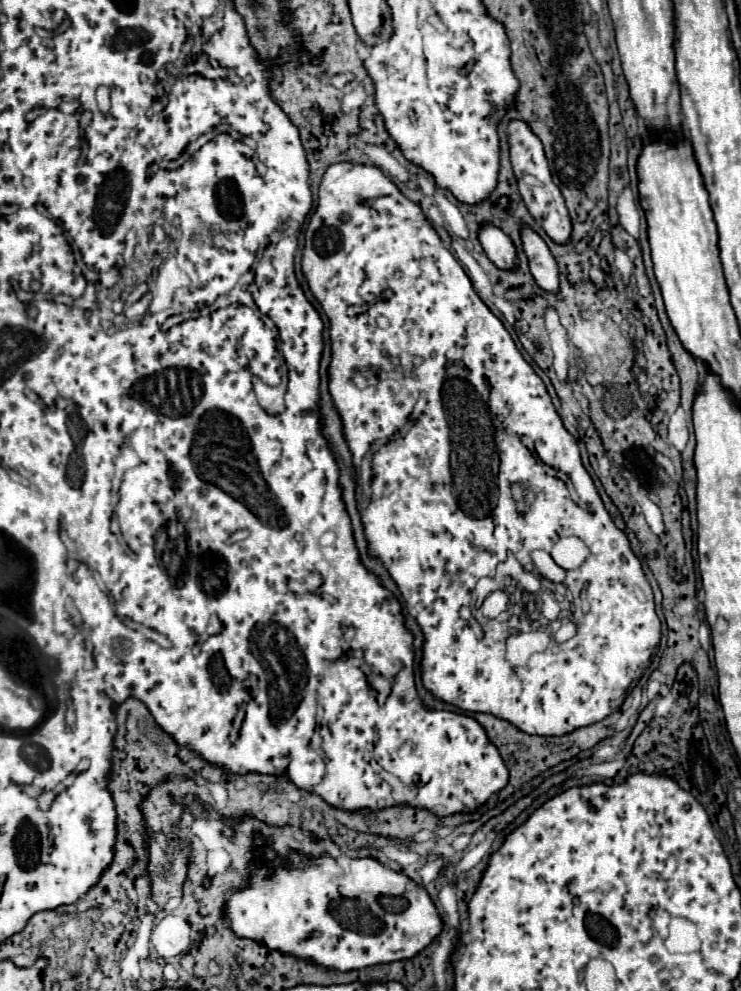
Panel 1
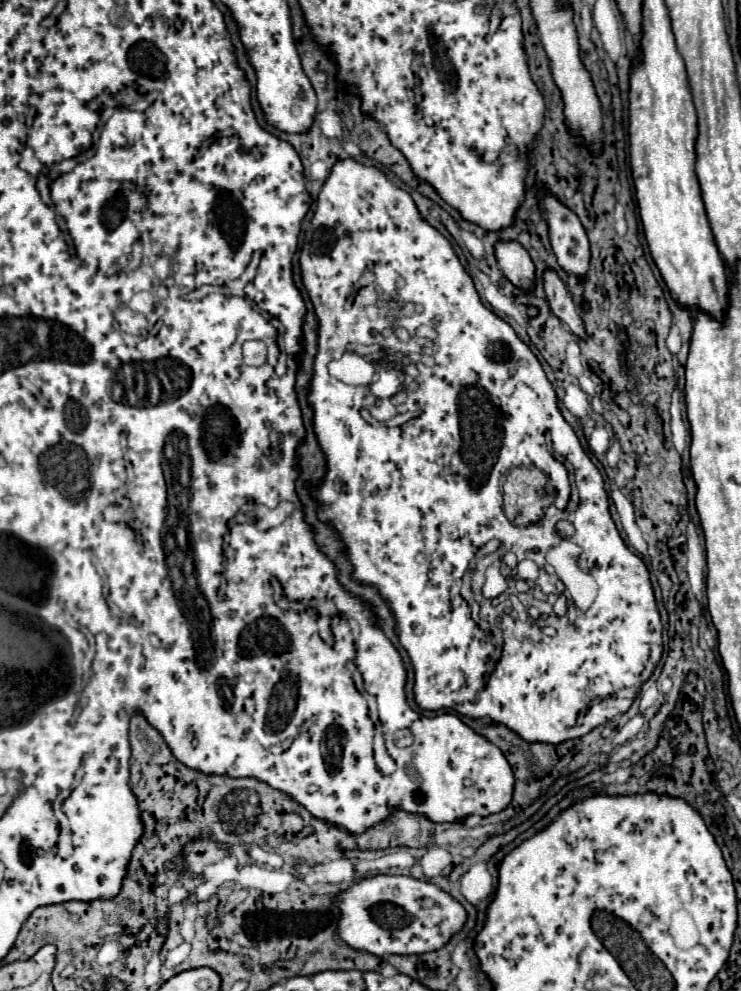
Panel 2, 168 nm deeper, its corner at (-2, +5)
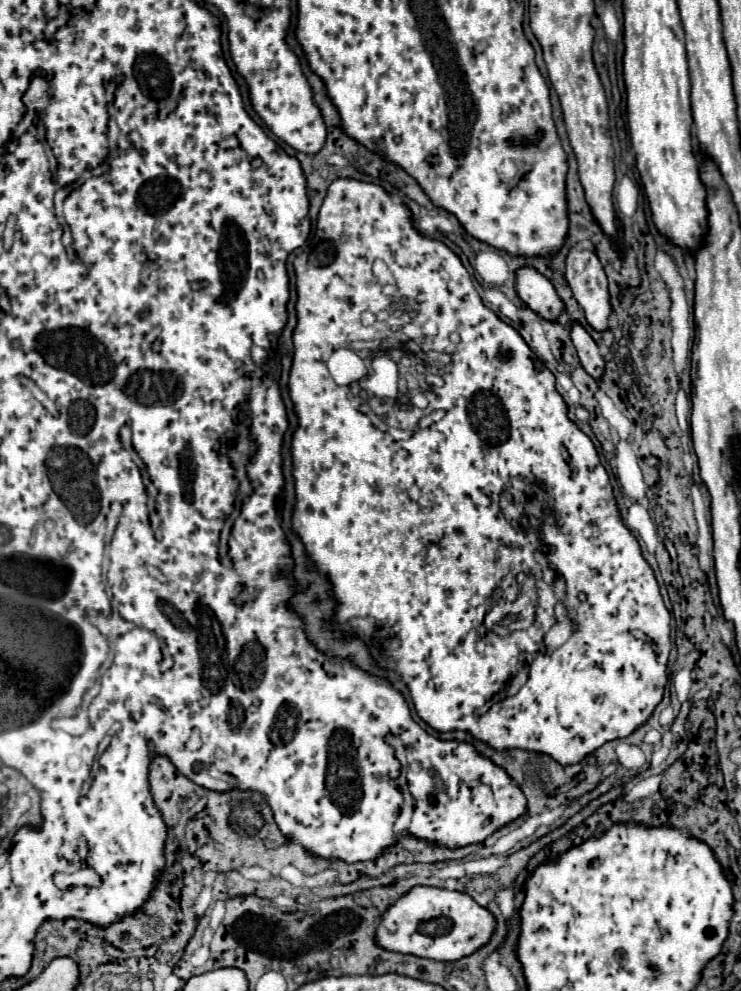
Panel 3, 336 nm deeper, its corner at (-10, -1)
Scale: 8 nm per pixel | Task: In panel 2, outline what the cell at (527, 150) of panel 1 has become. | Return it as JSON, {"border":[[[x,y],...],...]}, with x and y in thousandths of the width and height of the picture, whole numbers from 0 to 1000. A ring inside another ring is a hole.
{"border":[[[740,194],[729,196],[729,210],[740,224],[745,254],[753,266],[764,276],[788,285],[796,268],[796,246],[780,218]]]}

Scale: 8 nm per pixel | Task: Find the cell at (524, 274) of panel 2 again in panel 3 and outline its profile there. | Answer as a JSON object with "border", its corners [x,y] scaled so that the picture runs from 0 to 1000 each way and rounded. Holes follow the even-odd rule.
{"border":[[[718,268],[696,272],[699,301],[737,323],[750,323],[761,315],[761,307],[753,301],[745,285]]]}

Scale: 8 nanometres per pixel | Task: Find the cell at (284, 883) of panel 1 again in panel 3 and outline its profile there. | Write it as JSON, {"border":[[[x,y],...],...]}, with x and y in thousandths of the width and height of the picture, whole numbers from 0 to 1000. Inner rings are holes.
{"border":[[[559,894],[516,920],[516,928],[507,932],[505,947],[513,957],[526,961],[610,971],[653,955],[667,936],[667,924],[645,914],[632,902],[583,894]]]}

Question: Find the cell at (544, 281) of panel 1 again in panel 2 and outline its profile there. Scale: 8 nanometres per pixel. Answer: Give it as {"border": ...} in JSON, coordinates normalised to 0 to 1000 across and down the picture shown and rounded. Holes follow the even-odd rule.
{"border":[[[748,272],[734,274],[734,293],[737,293],[737,299],[740,299],[740,307],[745,311],[745,317],[758,327],[764,327],[775,339],[780,339],[783,343],[791,343],[788,325],[780,319],[777,309],[775,309],[769,297],[761,291],[761,285],[753,281],[753,276]]]}

